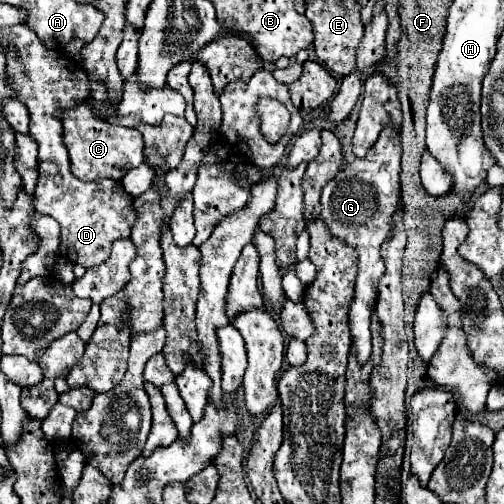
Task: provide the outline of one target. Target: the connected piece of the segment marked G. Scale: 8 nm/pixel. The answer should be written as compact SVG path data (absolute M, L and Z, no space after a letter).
M386 126L380 132L376 146L372 146L372 150L368 150L364 158L356 158L352 164L344 166L338 176L330 180L322 190L320 218L324 218L334 236L342 238L360 254L354 300L350 304L350 332L360 364L364 364L372 352L370 314L378 298L378 282L384 274L380 246L384 244L384 238L392 234L392 214L400 204L400 154L400 130L396 130L394 126Z

